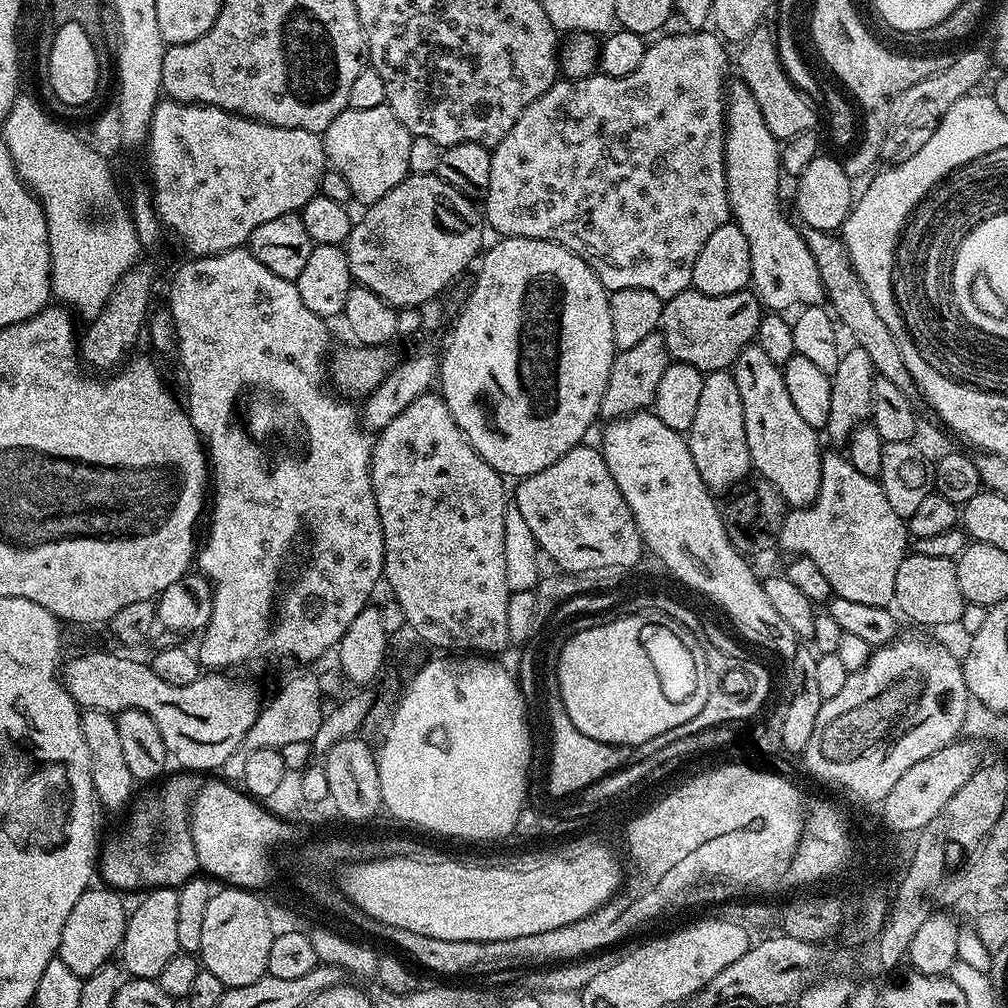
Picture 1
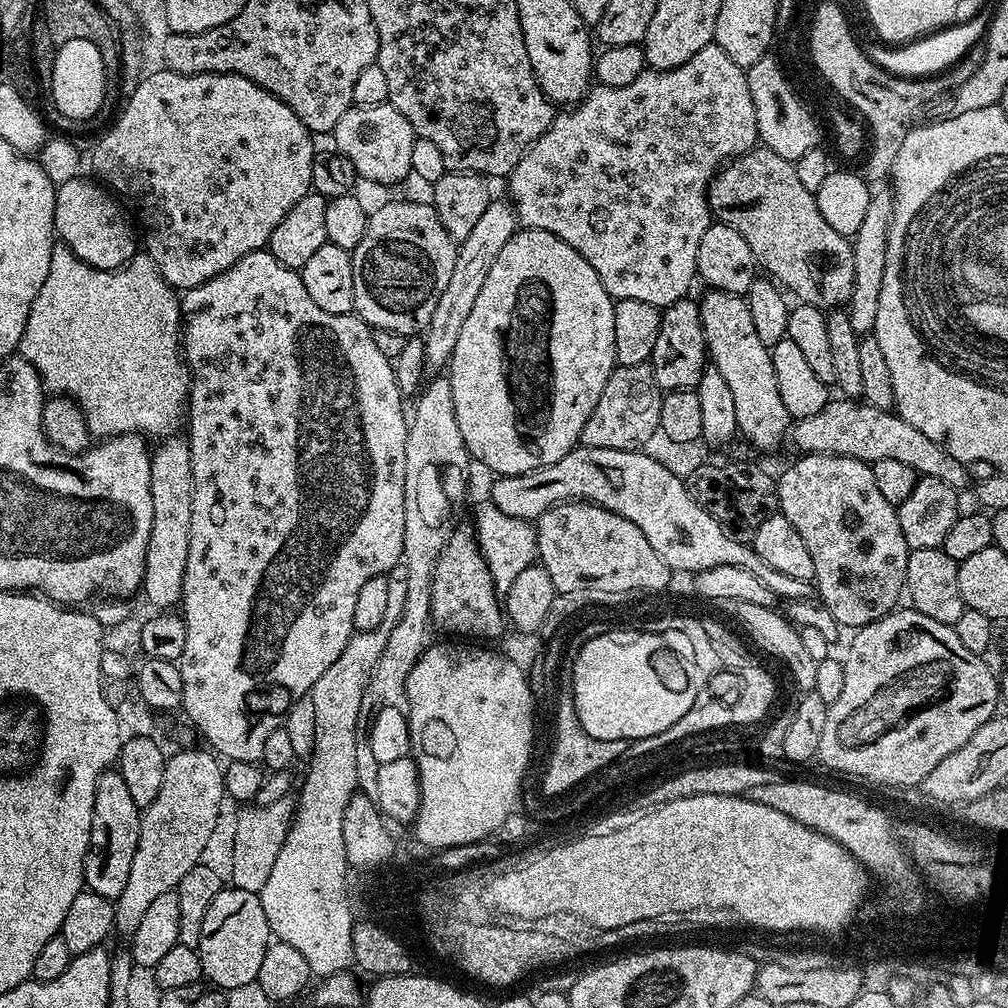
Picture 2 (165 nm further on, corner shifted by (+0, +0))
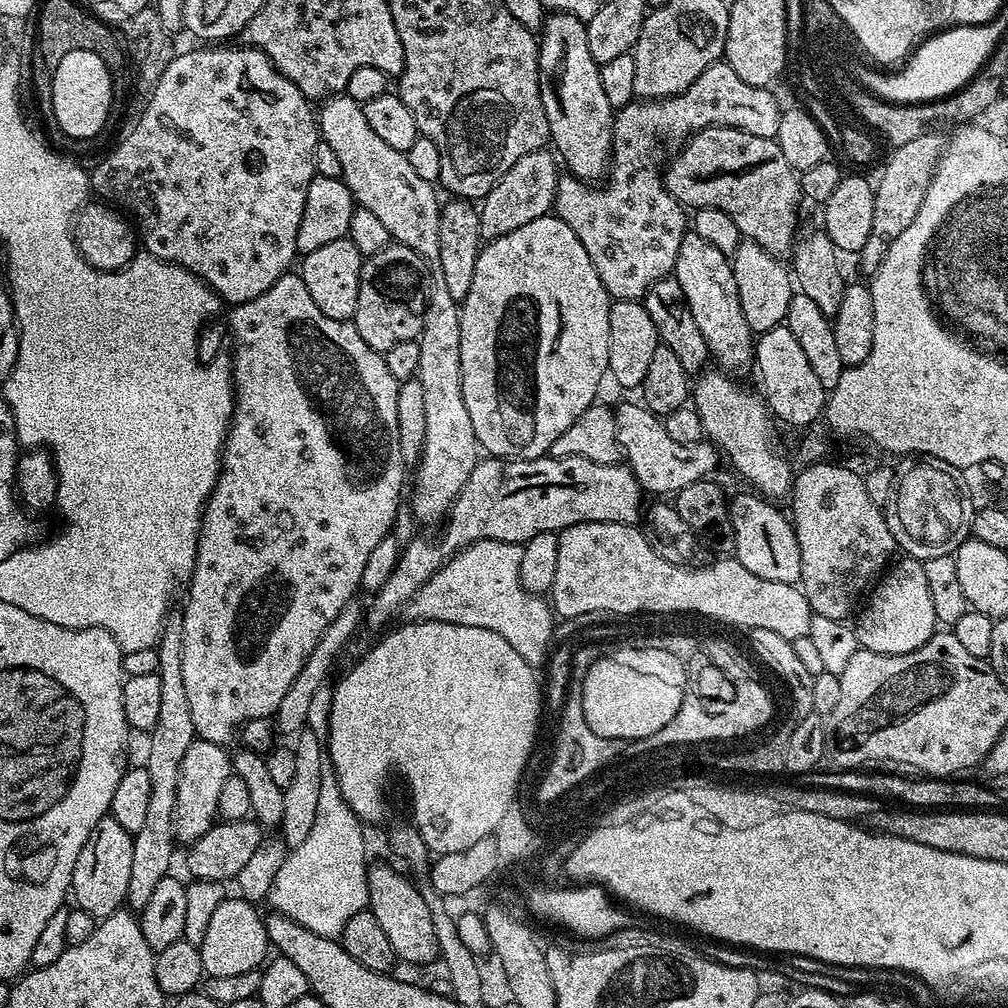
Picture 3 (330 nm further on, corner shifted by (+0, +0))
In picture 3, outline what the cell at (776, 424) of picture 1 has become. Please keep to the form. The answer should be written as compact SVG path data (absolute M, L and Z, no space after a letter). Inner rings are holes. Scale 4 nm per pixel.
M685 231L682 246L678 246L678 258L674 275L702 338L706 338L709 357L716 360L721 369L737 374L743 368L751 369L754 364L754 333L742 314L742 302L738 302L738 282L734 282L734 270L729 253L710 246L706 238L698 238L694 231Z

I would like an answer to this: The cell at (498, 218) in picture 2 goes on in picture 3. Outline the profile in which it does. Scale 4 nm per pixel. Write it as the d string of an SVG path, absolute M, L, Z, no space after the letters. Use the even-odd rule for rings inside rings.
M547 149L532 151L520 158L481 201L478 210L481 239L486 242L496 240L502 234L532 222L534 218L547 215L555 205L559 177L559 163Z

